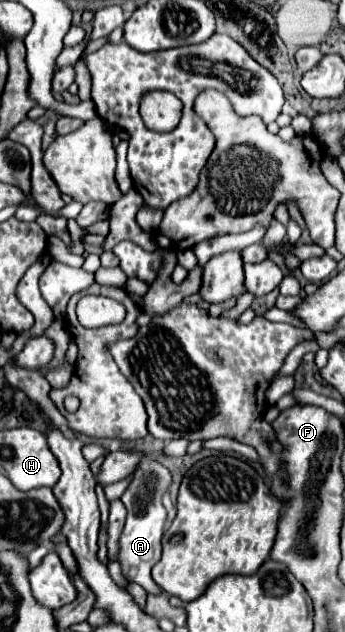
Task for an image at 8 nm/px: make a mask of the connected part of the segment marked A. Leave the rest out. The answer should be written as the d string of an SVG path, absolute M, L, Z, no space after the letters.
M145 458L139 464L139 468L135 470L135 476L133 476L129 488L121 496L121 500L127 508L127 522L125 522L125 528L119 536L119 554L117 554L119 564L123 568L123 576L129 582L143 586L149 594L161 594L163 592L157 586L157 582L153 580L151 568L161 558L161 536L163 536L165 522L167 522L167 510L161 504L161 494L169 488L169 484L171 484L169 470L161 462Z

